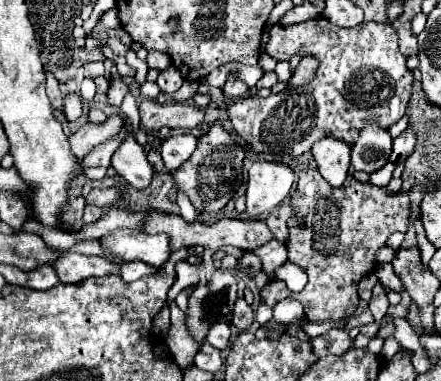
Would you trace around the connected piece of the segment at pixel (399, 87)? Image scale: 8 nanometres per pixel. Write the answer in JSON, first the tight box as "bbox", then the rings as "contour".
{"bbox":[227,17,413,155],"contour":[[[315,17],[291,27],[275,25],[269,31],[269,43],[267,43],[267,55],[275,61],[289,61],[293,55],[301,57],[301,49],[307,51],[303,55],[311,55],[319,61],[315,79],[297,89],[289,89],[285,93],[273,93],[269,97],[249,95],[245,99],[237,99],[233,105],[227,107],[229,119],[235,127],[235,131],[251,145],[255,153],[289,153],[289,155],[303,155],[311,149],[315,141],[319,141],[325,135],[333,135],[347,145],[353,145],[369,121],[381,123],[381,127],[389,129],[395,121],[399,121],[405,115],[411,87],[413,87],[413,73],[407,69],[407,57],[399,51],[399,39],[397,31],[389,23],[361,23],[353,29],[337,29],[329,25],[323,17]]]}

